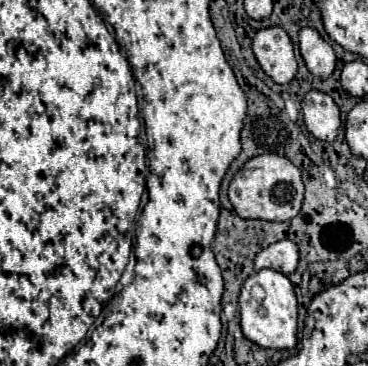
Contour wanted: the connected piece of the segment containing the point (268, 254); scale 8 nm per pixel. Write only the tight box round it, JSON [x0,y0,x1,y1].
[254,239,298,275]

